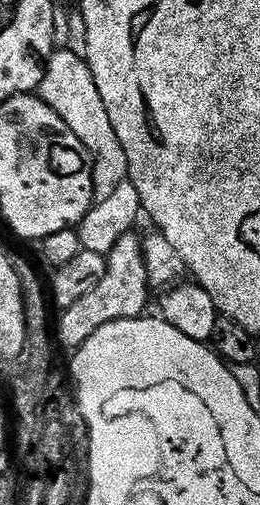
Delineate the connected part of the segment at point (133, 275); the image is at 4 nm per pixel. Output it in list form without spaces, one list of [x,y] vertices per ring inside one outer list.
[[[131,233],[120,237],[120,241],[106,255],[106,272],[100,280],[100,285],[92,289],[92,293],[87,293],[85,297],[80,297],[76,305],[65,308],[61,312],[62,320],[56,323],[56,339],[69,349],[77,349],[96,333],[96,329],[104,329],[112,321],[121,319],[137,319],[143,314],[146,302],[150,299],[152,288],[148,269],[144,261],[142,252],[143,240],[137,239],[137,234]]]

